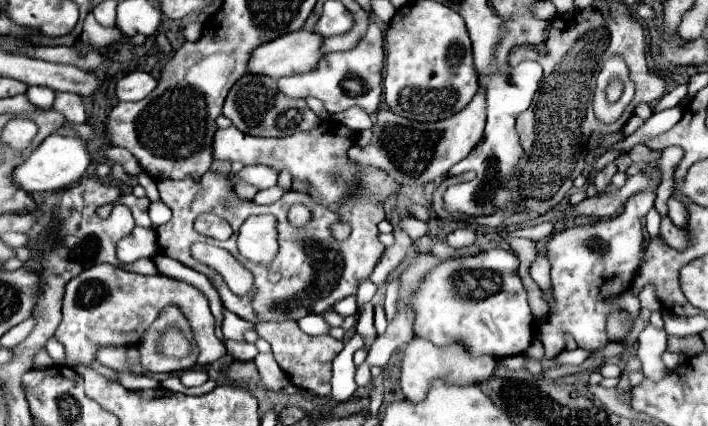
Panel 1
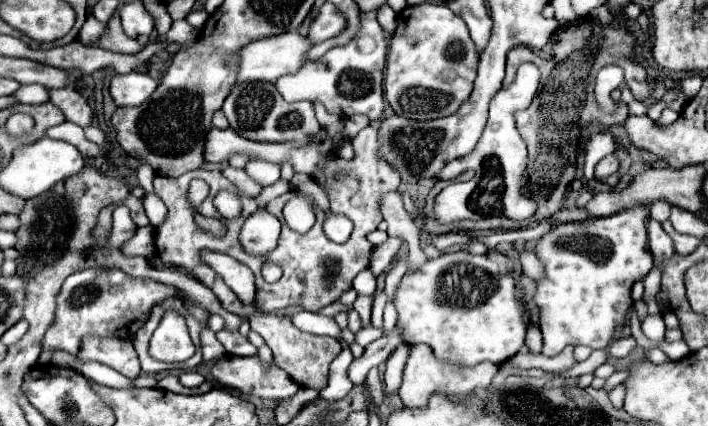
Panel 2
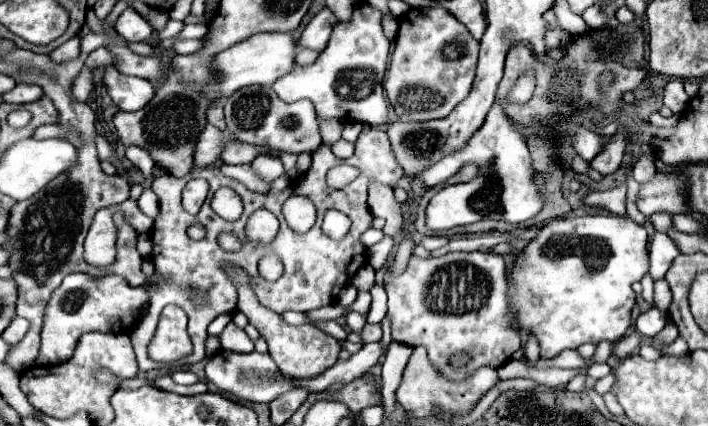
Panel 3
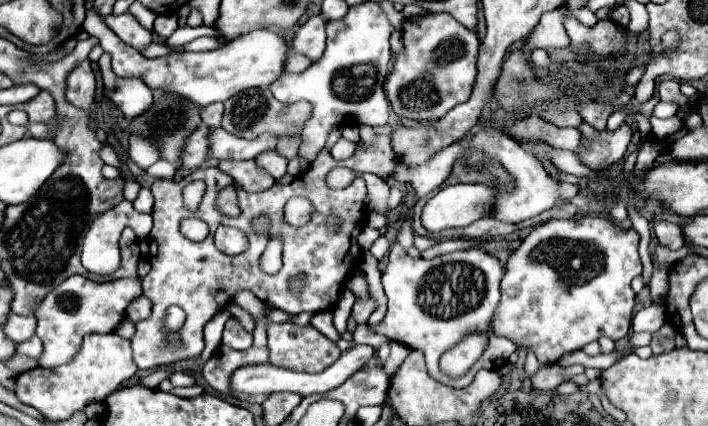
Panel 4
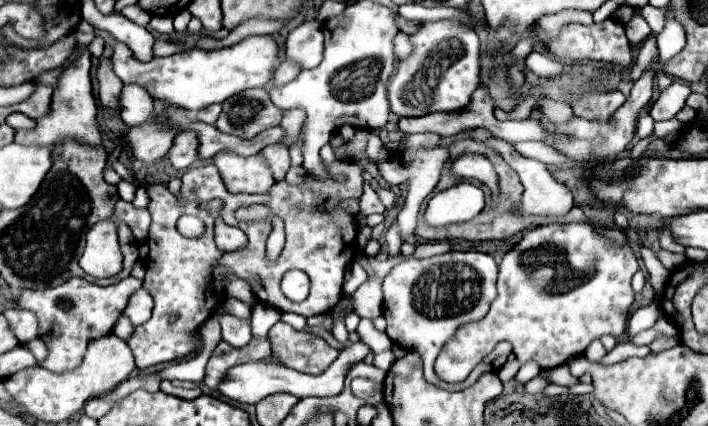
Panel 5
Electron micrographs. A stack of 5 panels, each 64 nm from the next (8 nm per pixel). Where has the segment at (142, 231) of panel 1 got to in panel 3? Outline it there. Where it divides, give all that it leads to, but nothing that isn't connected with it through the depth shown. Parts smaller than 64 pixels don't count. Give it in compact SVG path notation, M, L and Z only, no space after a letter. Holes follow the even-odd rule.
M144 232L144 234L138 236L136 248L138 248L140 256L144 256L144 258L148 258L148 256L152 254L152 240L150 240L150 234L148 234L148 232Z

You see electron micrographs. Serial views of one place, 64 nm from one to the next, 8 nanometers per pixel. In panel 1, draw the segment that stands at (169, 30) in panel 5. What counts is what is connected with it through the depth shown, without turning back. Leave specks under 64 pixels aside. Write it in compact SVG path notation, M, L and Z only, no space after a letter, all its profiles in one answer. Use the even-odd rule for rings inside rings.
M197 22L184 27L180 32L186 41L195 42L202 36L203 24Z

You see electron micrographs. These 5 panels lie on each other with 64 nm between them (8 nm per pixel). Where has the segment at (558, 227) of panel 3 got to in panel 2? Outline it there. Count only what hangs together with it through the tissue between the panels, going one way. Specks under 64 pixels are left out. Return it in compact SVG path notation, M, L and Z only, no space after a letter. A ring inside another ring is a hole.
M646 204L632 206L608 218L590 218L584 222L556 224L538 242L536 254L546 268L546 276L538 282L534 302L540 306L540 330L544 336L544 356L556 356L566 346L590 346L592 350L602 350L614 338L614 332L624 324L626 314L632 306L630 288L634 282L644 280L652 268L652 256L646 250L646 218L650 208Z

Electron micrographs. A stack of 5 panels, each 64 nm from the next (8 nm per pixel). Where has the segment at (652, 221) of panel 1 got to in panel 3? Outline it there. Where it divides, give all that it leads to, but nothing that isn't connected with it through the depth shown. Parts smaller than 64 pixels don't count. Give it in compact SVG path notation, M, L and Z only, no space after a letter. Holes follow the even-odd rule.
M654 230L654 234L652 234L648 252L650 252L650 276L654 282L664 278L672 260L680 254L680 250L672 242L672 238L668 238L664 232L658 232L658 230Z

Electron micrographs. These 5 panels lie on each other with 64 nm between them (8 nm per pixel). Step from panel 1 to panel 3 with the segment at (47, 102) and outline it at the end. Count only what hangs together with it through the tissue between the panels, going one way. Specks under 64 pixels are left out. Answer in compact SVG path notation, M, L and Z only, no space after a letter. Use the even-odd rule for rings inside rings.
M18 84L12 92L2 94L6 102L14 102L14 104L28 104L28 102L36 102L44 96L42 88L38 84Z

